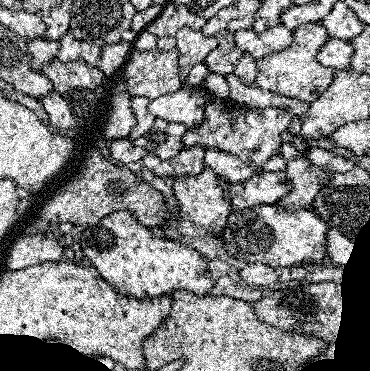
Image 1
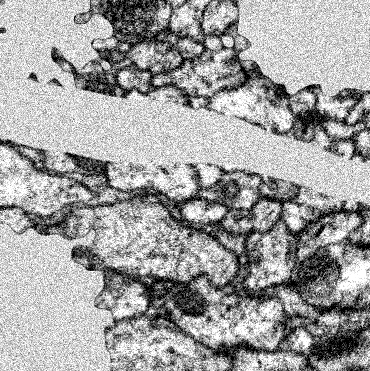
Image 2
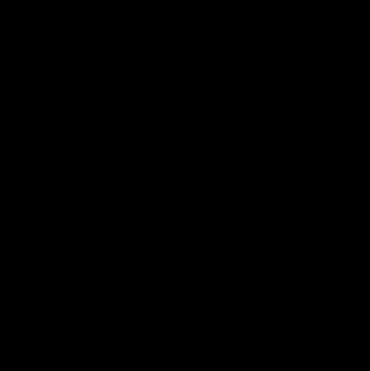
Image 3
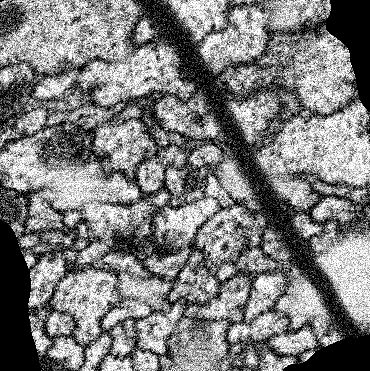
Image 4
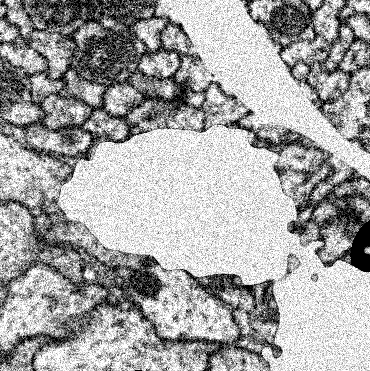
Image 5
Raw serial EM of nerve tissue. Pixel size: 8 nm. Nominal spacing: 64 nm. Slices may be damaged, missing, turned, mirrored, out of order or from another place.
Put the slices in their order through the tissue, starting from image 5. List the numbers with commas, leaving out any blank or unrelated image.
5, 1, 4, 2

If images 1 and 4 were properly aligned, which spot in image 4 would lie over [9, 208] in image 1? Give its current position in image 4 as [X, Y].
[299, 93]

